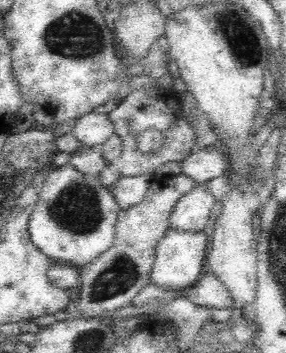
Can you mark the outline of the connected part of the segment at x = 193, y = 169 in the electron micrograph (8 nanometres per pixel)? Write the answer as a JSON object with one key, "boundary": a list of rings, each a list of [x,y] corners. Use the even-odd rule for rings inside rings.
{"boundary":[[[220,143],[204,148],[195,148],[185,159],[181,160],[181,172],[191,177],[195,184],[203,184],[209,179],[227,173],[229,157]]]}

